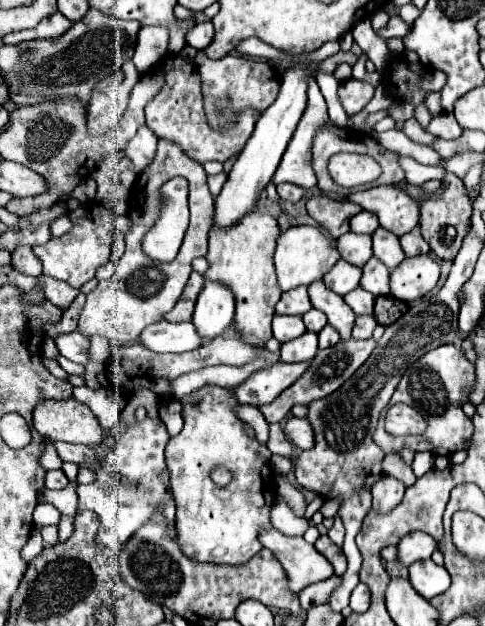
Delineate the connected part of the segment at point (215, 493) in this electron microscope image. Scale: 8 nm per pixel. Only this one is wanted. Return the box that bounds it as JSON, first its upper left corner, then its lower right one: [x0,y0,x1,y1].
[165,385,275,565]

